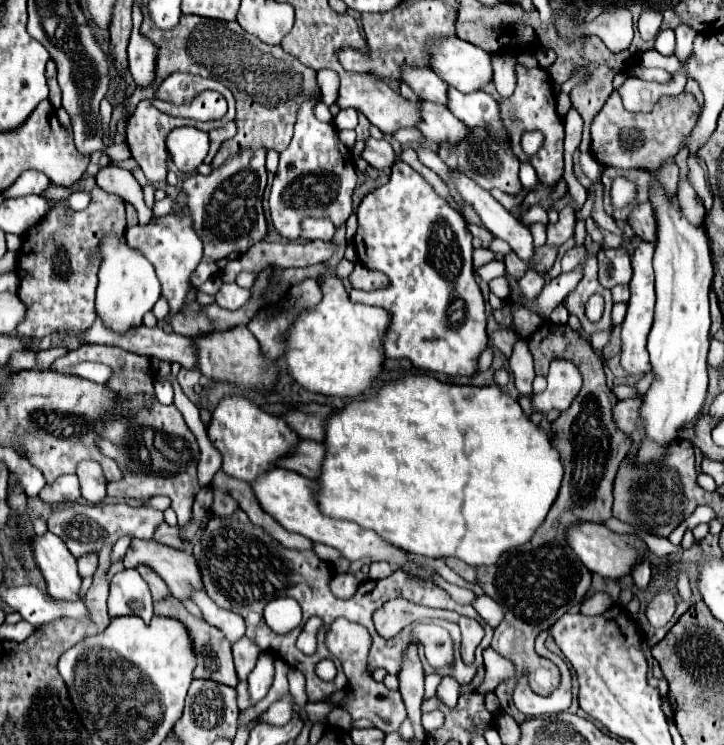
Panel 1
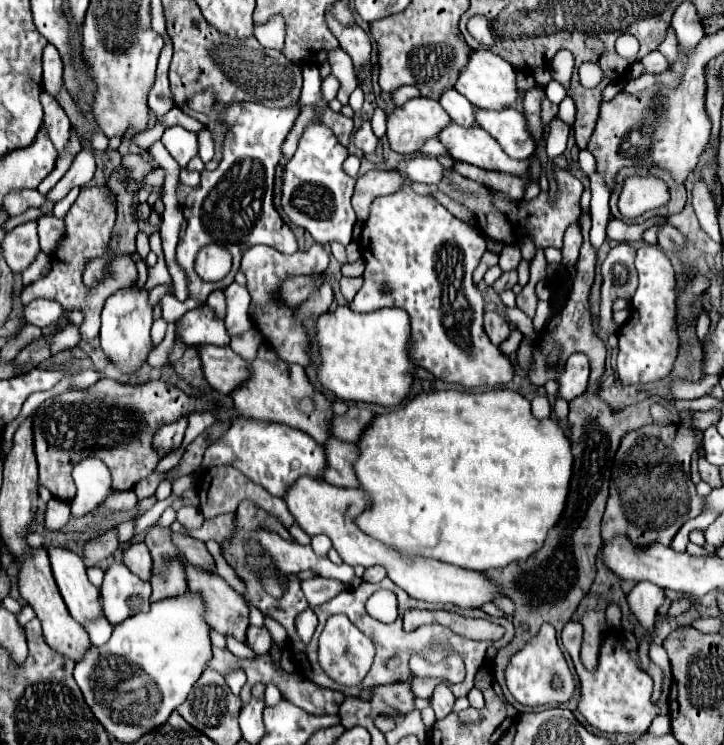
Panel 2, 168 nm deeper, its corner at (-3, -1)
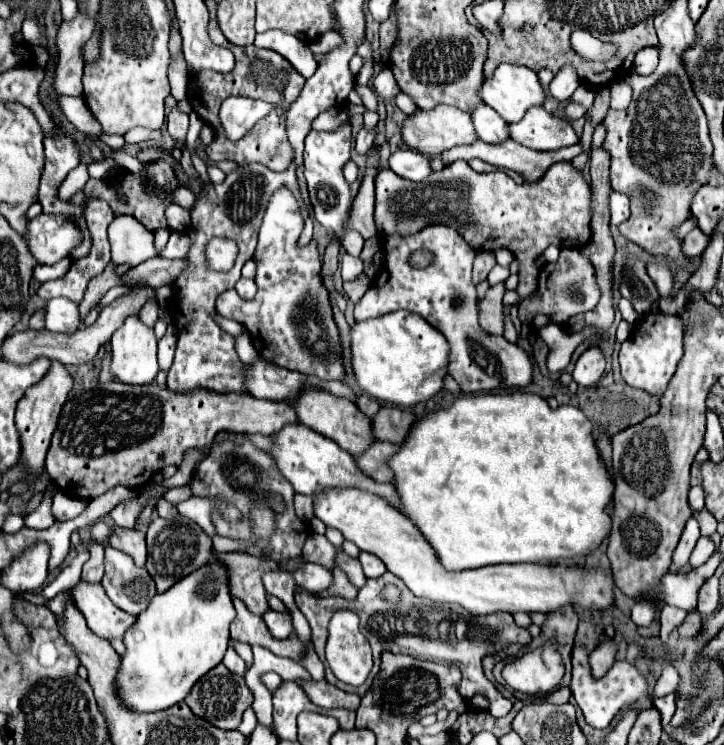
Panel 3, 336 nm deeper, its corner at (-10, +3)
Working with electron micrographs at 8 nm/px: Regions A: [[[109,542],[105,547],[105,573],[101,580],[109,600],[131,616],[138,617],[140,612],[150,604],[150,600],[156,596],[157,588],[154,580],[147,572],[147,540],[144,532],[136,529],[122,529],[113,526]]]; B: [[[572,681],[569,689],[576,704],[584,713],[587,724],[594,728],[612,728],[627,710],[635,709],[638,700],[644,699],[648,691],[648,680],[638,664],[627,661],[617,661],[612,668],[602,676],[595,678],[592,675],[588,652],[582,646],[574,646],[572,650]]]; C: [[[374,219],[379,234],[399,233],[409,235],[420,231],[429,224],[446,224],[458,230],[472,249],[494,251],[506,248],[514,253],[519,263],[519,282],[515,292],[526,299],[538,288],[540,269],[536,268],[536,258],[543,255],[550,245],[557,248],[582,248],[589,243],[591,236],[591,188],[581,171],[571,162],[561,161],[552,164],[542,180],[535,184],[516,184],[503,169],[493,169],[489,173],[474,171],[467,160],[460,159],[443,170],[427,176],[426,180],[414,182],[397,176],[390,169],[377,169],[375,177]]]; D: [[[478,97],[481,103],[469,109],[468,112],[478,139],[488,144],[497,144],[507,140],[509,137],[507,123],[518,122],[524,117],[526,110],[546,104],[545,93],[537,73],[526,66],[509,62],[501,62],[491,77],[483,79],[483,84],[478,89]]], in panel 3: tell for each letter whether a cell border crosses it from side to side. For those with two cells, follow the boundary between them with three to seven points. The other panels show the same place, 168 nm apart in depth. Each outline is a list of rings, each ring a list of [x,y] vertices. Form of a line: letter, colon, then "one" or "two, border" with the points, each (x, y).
A: two, border (107, 544), (124, 551), (139, 567), (145, 567)
B: one
C: one
D: two, border (481, 103), (489, 105), (506, 123)

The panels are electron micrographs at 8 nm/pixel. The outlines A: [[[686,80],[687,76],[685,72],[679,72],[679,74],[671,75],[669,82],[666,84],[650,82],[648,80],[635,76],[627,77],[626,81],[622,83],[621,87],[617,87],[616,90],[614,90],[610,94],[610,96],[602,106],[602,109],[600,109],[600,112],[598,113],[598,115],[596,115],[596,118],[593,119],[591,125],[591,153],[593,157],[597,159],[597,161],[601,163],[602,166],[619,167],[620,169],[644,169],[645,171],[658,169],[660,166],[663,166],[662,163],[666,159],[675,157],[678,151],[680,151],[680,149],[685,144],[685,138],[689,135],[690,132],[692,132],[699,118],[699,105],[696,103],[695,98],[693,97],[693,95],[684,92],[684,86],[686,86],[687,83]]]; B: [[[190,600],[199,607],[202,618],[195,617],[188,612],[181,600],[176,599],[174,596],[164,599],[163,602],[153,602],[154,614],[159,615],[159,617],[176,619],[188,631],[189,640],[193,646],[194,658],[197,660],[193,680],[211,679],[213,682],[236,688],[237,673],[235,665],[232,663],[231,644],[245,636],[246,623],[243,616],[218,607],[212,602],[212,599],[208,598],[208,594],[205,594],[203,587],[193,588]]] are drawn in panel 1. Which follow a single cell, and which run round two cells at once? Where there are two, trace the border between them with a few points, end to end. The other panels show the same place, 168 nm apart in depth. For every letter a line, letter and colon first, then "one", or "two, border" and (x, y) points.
A: two, border (616, 89), (621, 105), (628, 111), (649, 111), (662, 96), (683, 92)
B: two, border (202, 618), (215, 625), (231, 643)

